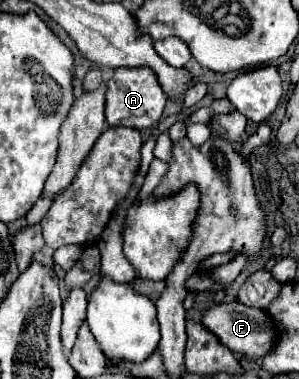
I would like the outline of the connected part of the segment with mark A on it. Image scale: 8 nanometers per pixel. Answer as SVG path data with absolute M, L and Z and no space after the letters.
M148 67L114 69L114 75L112 75L112 79L108 79L106 85L108 85L108 89L106 89L106 121L108 121L108 125L146 129L146 127L152 127L158 123L168 97L152 69L148 69Z

